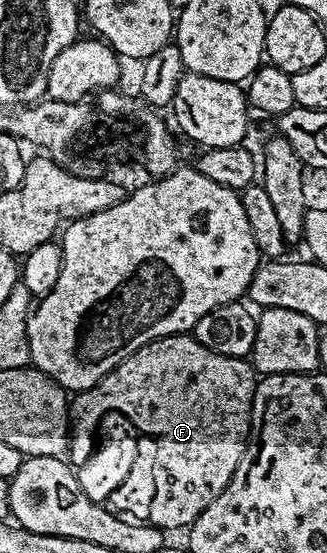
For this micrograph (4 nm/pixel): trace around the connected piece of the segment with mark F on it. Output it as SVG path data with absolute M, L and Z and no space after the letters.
M193 335L165 336L140 346L140 350L136 350L124 362L117 364L99 384L86 389L85 392L77 393L73 397L72 435L68 440L68 460L76 469L78 487L100 505L107 503L106 496L110 496L111 502L109 501L109 503L114 505L124 503L126 496L134 496L138 492L138 500L142 503L143 510L146 511L145 519L155 528L169 530L169 528L183 527L182 529L185 529L193 524L196 517L225 490L244 454L250 434L250 411L254 405L255 387L256 372L249 359L216 354L212 350L200 346L200 342L196 342Z

